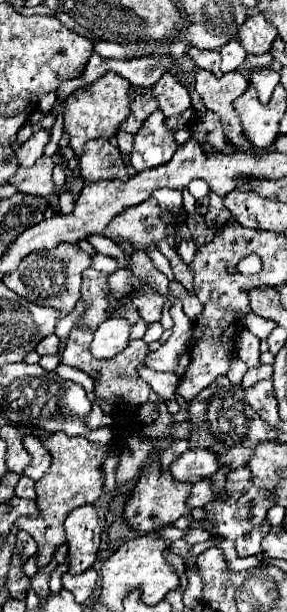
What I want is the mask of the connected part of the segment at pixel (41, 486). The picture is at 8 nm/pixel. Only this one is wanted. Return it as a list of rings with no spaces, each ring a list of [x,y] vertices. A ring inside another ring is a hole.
[[[61,431],[49,435],[43,445],[49,449],[53,463],[51,463],[49,471],[35,483],[37,505],[39,505],[41,513],[37,519],[31,519],[31,517],[17,519],[17,527],[27,531],[39,545],[39,551],[37,551],[39,567],[45,567],[51,561],[51,557],[55,555],[55,549],[67,541],[65,533],[63,533],[63,521],[67,519],[67,515],[75,507],[91,505],[101,497],[103,481],[105,481],[103,463],[109,455],[107,445],[87,441],[85,437],[67,437]]]

